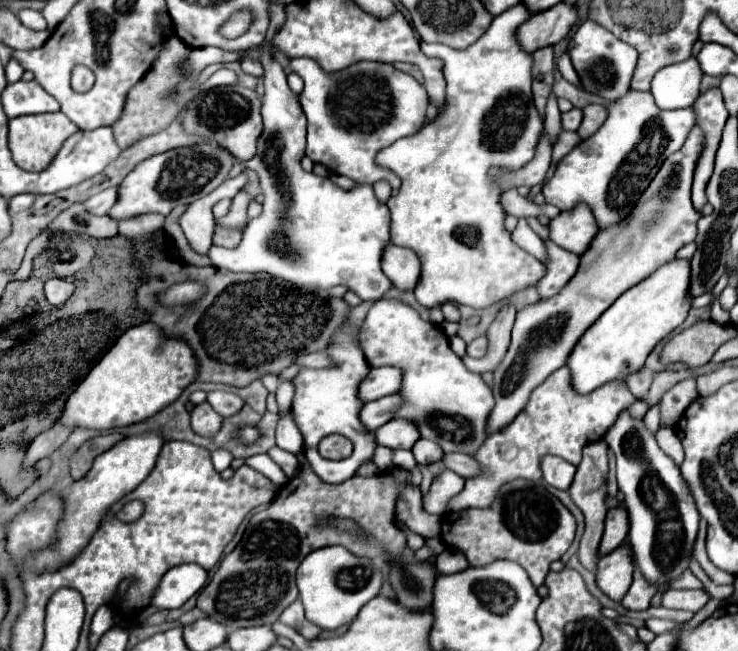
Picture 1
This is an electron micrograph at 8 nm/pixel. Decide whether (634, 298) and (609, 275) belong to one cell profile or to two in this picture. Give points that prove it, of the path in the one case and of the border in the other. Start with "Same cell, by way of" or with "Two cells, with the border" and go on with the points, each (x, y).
Two cells, with the border (607, 311), (622, 294), (625, 294), (625, 291), (628, 291), (650, 275)

